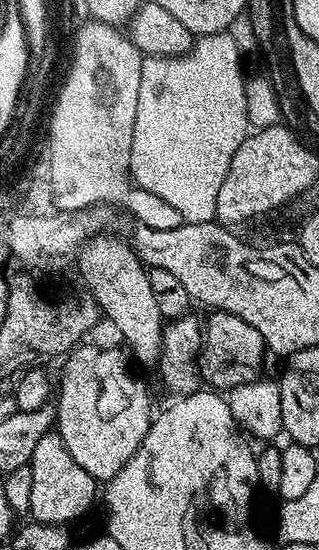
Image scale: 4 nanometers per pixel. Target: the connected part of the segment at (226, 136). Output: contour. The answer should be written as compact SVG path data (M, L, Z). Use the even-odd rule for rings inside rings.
M227 31L198 36L186 55L144 58L136 120L133 121L130 178L134 186L155 193L166 204L173 205L186 222L214 220L217 193L224 184L233 155L249 134L245 89L239 43Z

